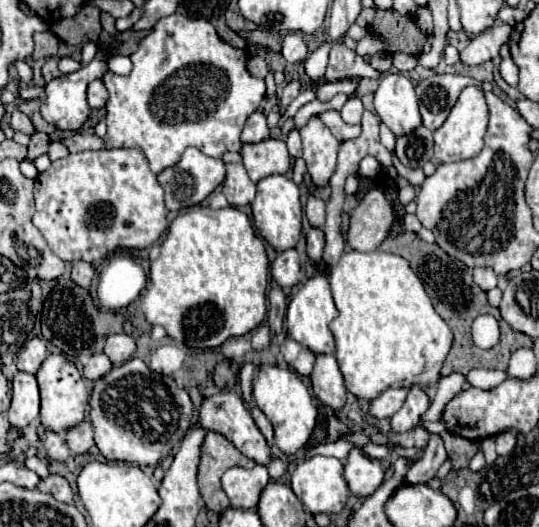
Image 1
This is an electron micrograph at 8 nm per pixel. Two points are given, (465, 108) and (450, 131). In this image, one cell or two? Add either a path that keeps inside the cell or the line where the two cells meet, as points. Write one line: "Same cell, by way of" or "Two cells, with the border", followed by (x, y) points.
Same cell, by way of (461, 123)

